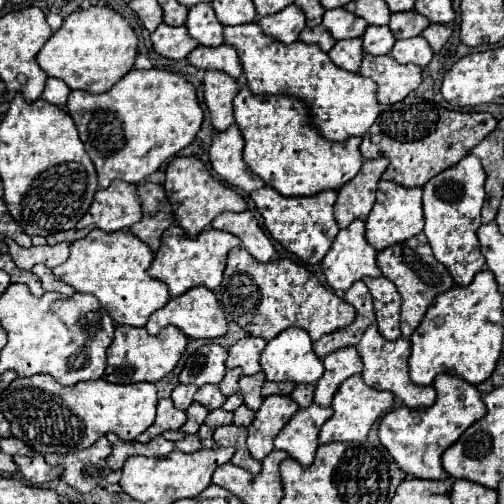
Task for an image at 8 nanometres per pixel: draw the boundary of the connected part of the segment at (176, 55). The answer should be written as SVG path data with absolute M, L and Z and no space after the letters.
M161 23L151 35L151 41L155 51L167 59L185 59L197 47L197 43L193 43L193 39L187 35L185 25L171 27Z

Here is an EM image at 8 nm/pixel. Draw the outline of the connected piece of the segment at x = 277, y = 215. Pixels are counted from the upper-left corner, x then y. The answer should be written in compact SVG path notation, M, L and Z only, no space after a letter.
M263 187L257 193L251 193L251 199L263 217L265 229L269 231L269 235L275 241L279 241L289 253L297 255L303 263L309 263L309 265L317 265L327 255L333 239L339 233L337 221L333 217L335 197L337 197L337 191L333 189L325 189L311 197L285 197L271 187Z

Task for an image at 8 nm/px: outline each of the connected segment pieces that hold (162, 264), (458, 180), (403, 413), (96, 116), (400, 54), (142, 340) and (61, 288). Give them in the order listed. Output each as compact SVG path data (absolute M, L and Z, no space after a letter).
M171 225L163 235L161 235L161 247L155 253L155 259L151 263L151 267L147 269L147 273L157 279L163 281L169 287L171 297L177 297L181 293L185 293L191 287L197 285L205 285L207 289L215 289L221 283L223 277L223 269L227 265L227 253L229 249L241 245L241 241L227 233L227 231L217 231L213 227L207 227L199 233L199 237L191 239L183 233L183 229L179 225Z
M467 155L463 161L435 175L423 187L423 211L425 211L425 237L431 243L433 255L441 261L457 285L469 285L477 271L483 271L485 257L479 251L477 229L481 225L481 207L485 201L485 171L475 155Z
M441 373L435 377L433 387L437 391L437 399L431 407L425 407L425 409L399 407L399 409L389 411L381 419L379 441L395 459L401 471L417 479L445 481L449 479L449 475L441 465L443 451L451 447L471 423L479 421L487 413L487 409L485 409L485 403L481 401L477 387L467 381L461 381L461 377L457 375Z
M131 69L109 91L99 95L71 91L67 111L97 169L99 187L109 185L113 179L141 183L167 159L187 147L203 121L203 109L199 107L195 87L177 73L165 69Z
M411 37L405 41L395 41L391 57L397 63L415 63L419 67L425 67L431 61L433 51L423 37Z
M119 325L107 349L107 367L103 379L119 385L129 385L139 381L155 383L161 377L165 377L169 371L173 371L173 367L177 365L179 357L185 351L185 345L187 345L187 337L175 327L165 327L159 331L159 335L149 335L145 329Z
M35 265L31 271L39 277L39 281L41 281L41 285L43 285L45 291L57 291L57 293L61 293L61 295L71 295L71 293L73 293L73 289L71 289L67 283L59 281L57 277L53 277L53 273L51 273L49 267L45 267L45 265Z

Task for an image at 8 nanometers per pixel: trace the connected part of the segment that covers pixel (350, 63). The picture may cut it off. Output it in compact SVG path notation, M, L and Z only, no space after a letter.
M345 39L337 41L333 49L329 51L331 61L345 69L345 71L357 71L363 59L363 49L361 49L361 39Z

